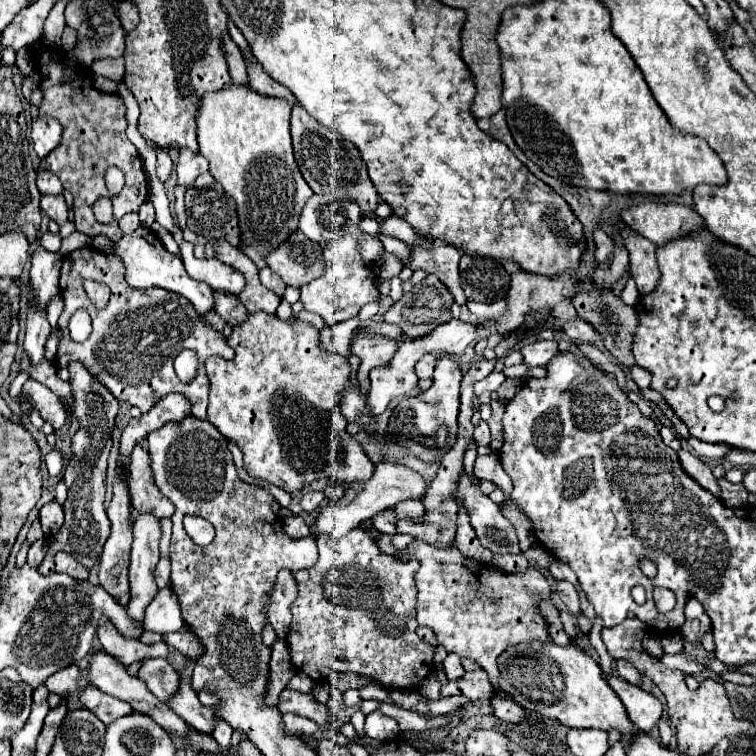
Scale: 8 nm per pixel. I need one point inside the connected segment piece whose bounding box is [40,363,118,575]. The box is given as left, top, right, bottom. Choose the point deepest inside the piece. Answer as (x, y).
(87, 526)

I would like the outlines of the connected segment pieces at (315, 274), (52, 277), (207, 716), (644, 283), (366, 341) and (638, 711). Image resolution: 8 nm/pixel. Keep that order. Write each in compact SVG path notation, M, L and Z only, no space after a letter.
M294 231L286 243L266 255L266 265L276 271L286 285L302 287L302 283L310 283L322 275L322 247L302 235L302 231Z
M38 247L32 253L32 269L30 269L30 281L36 289L36 305L40 309L46 307L46 303L58 295L58 275L62 267L62 253L50 253L44 247Z
M191 660L190 665L180 672L178 699L172 699L168 705L196 731L214 733L214 723L216 723L214 707L204 707L190 687L190 675L193 673L195 663L195 660Z
M630 227L622 229L622 241L624 241L624 247L628 249L630 275L636 281L638 291L642 295L654 291L654 287L658 285L658 275L660 275L656 259L654 259L656 245L644 239L642 235L638 235L636 231L632 231Z
M354 335L352 337L352 353L362 359L362 365L358 369L358 383L362 391L370 389L370 379L368 373L374 367L382 367L388 363L396 351L396 341L386 339L386 337L364 337L364 335Z
M610 675L610 677L606 677L606 681L612 687L612 691L620 697L620 701L624 703L628 719L638 729L650 731L652 727L656 727L656 723L662 715L662 703L654 695L642 691L638 685L624 681L618 675Z

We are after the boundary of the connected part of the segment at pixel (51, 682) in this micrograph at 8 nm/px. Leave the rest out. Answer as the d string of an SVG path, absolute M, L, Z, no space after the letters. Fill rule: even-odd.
M76 665L64 667L60 671L56 671L54 675L50 675L50 679L46 679L46 689L58 695L70 695L72 691L78 689L78 677L80 677L80 669Z

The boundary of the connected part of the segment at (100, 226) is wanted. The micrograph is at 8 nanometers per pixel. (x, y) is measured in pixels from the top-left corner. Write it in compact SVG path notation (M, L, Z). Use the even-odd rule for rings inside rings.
M38 39L32 47L32 61L40 73L40 89L44 93L42 105L38 107L40 115L48 115L60 121L64 127L60 145L40 159L40 167L52 171L74 197L74 225L76 231L96 237L104 235L110 241L120 241L122 231L118 227L118 221L122 215L130 211L138 211L144 201L148 201L148 181L144 175L142 161L138 157L136 147L126 137L126 107L118 93L104 93L92 87L92 73L86 67L70 69L64 63L64 55L60 51L52 51L46 45L42 45L42 39ZM108 167L120 167L126 175L126 185L118 195L110 195L110 191L104 185L104 173ZM100 197L112 199L112 211L114 221L100 223L94 217L92 205Z

